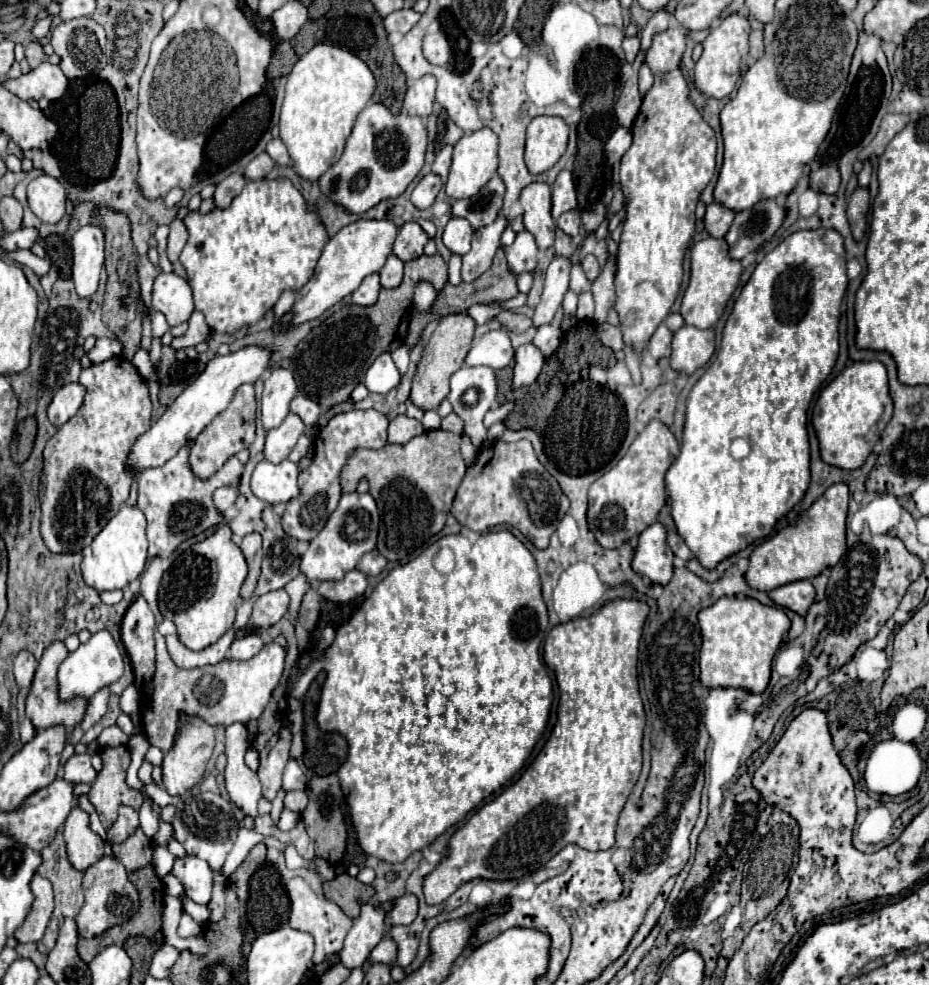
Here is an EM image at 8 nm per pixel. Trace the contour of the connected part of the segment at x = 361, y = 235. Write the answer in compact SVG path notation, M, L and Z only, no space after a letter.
M359 219L343 227L337 235L333 235L319 257L313 277L309 279L307 285L303 285L297 291L297 301L291 309L295 313L293 323L301 325L305 321L319 317L337 301L351 295L361 285L363 277L381 271L381 267L385 265L385 259L391 255L391 247L397 237L397 231L399 227L389 219Z

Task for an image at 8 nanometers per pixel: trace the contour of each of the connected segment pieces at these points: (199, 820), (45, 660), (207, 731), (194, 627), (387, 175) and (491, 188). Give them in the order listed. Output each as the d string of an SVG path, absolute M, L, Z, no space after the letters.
M189 791L181 797L181 803L183 803L181 813L173 821L177 841L185 847L185 851L189 855L205 859L213 871L219 871L223 867L223 863L237 839L237 831L239 831L239 823L233 815L229 801L225 801L221 795L215 795L209 791L207 793Z
M53 641L43 657L39 659L39 667L35 671L35 679L33 679L33 685L31 685L31 691L29 691L29 697L27 697L27 717L31 719L33 727L37 729L49 729L49 727L55 727L55 725L63 725L63 727L75 727L83 721L85 717L85 711L87 711L87 705L89 701L85 699L71 699L71 701L63 701L59 697L59 683L57 683L57 669L61 665L61 661L69 655L67 647L63 641Z
M183 715L177 739L163 759L163 785L169 795L183 795L203 779L205 765L213 753L213 747L215 747L215 729L201 717Z
M225 523L219 525L211 537L195 543L189 549L189 555L205 555L205 563L209 563L209 567L217 567L217 583L213 583L213 595L201 595L201 599L197 599L197 603L189 603L185 611L173 611L171 619L177 625L181 643L193 651L201 651L213 645L233 627L239 591L247 577L247 563L241 549L231 541L231 529Z
M369 103L355 119L341 159L319 177L321 193L339 203L347 213L361 215L383 199L401 195L423 167L427 149L427 129L421 119L399 113L393 115L381 103Z
M495 175L475 197L455 201L453 217L465 217L473 229L489 225L497 219L503 207L503 195L505 195L505 183L499 175Z

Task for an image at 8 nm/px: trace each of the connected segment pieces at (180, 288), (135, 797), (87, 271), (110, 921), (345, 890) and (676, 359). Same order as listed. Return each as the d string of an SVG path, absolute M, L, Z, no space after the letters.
M159 273L153 287L153 309L167 317L171 327L189 321L193 313L193 297L189 283L177 273Z
M105 747L101 749L103 769L99 771L95 783L89 791L89 801L93 803L101 823L109 829L118 817L121 805L131 805L135 809L141 807L143 795L137 789L131 789L125 783L125 773L129 767L129 751L127 747Z
M83 225L71 237L73 249L73 281L77 295L89 297L97 291L103 269L105 235L97 225Z
M101 857L95 865L91 865L83 877L83 889L85 889L85 905L77 915L77 927L81 937L87 939L97 937L107 929L129 921L139 909L137 889L127 879L127 871L123 863L115 857Z
M343 873L343 875L337 875L331 881L325 881L323 893L329 901L337 903L345 911L345 915L357 917L361 901L363 903L371 901L371 897L375 895L375 889L371 885L363 885L355 877Z
M683 325L673 337L671 367L675 371L691 375L695 369L703 367L715 353L715 331L699 329L693 325Z

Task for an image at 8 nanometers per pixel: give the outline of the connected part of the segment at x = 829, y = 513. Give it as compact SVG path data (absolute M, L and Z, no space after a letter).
M845 483L831 485L799 519L795 525L781 529L773 539L755 547L751 555L751 565L745 575L749 587L759 591L773 591L781 585L813 579L823 569L835 567L841 555L847 549L847 501L849 501L849 487Z

